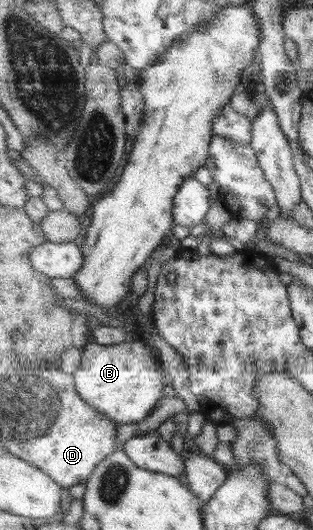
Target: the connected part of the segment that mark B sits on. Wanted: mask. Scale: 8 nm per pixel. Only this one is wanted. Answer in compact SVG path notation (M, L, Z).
M130 340L122 344L106 346L88 343L82 351L78 369L73 373L77 391L83 399L100 413L118 424L140 424L156 411L164 398L164 382L158 378L158 366L152 364L156 354L150 345Z

